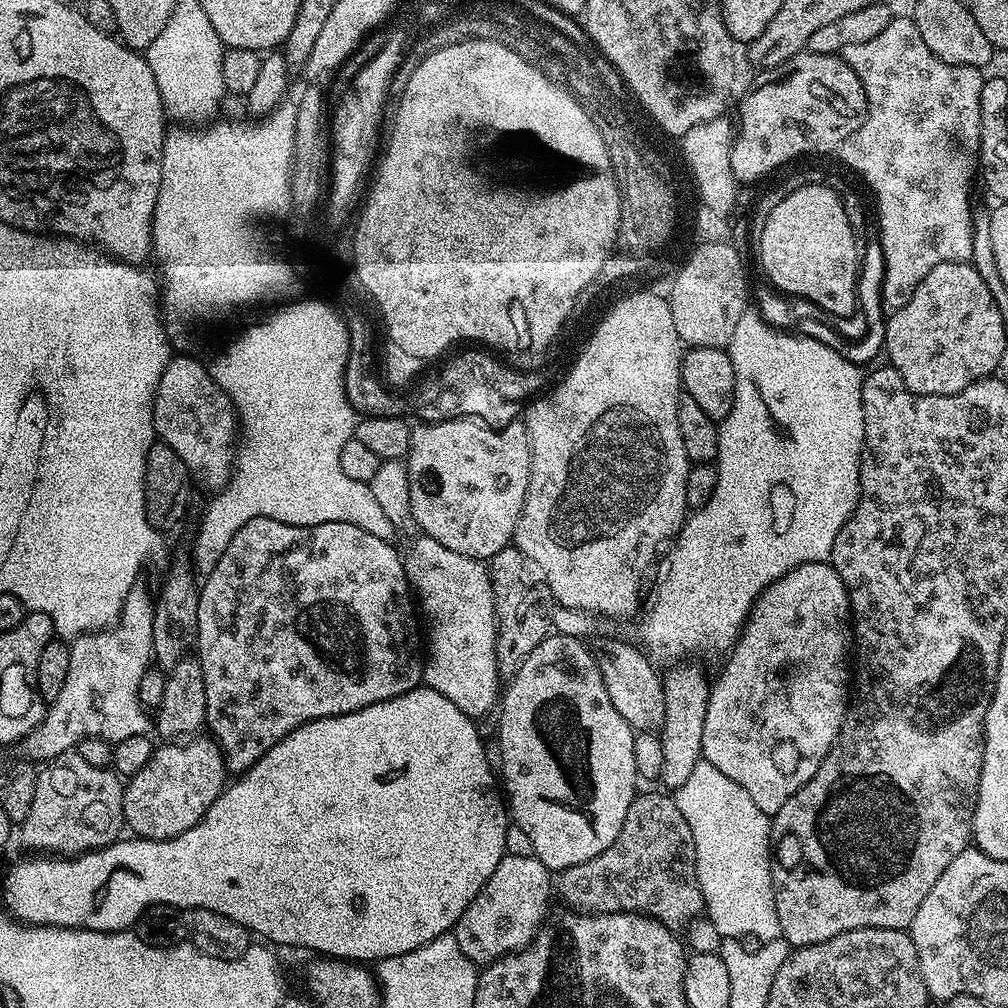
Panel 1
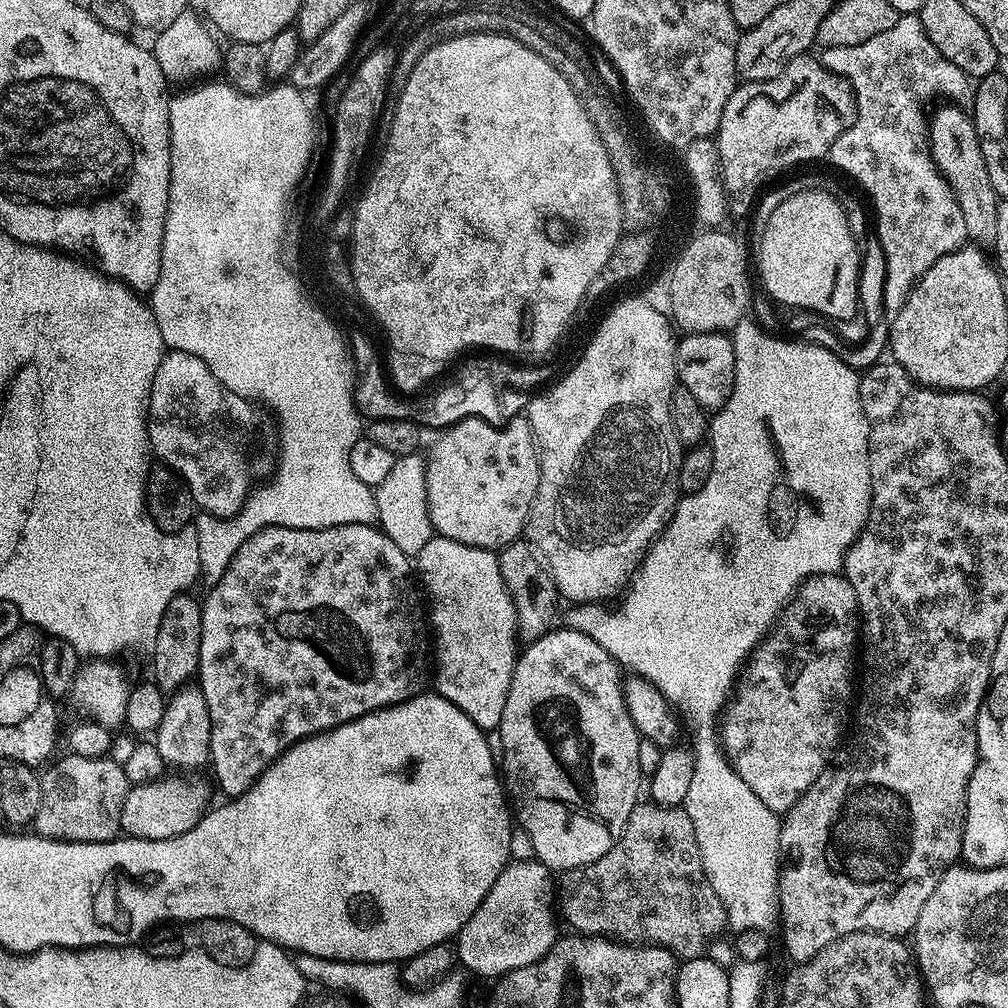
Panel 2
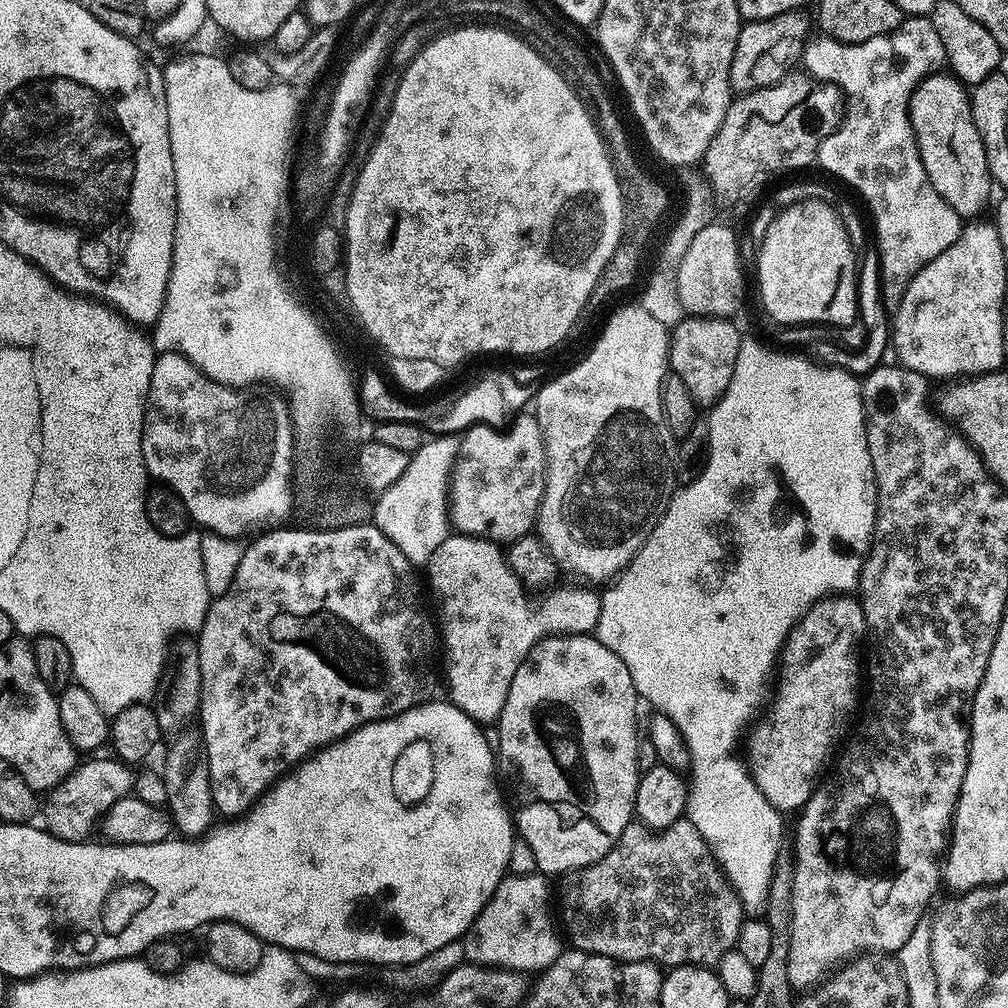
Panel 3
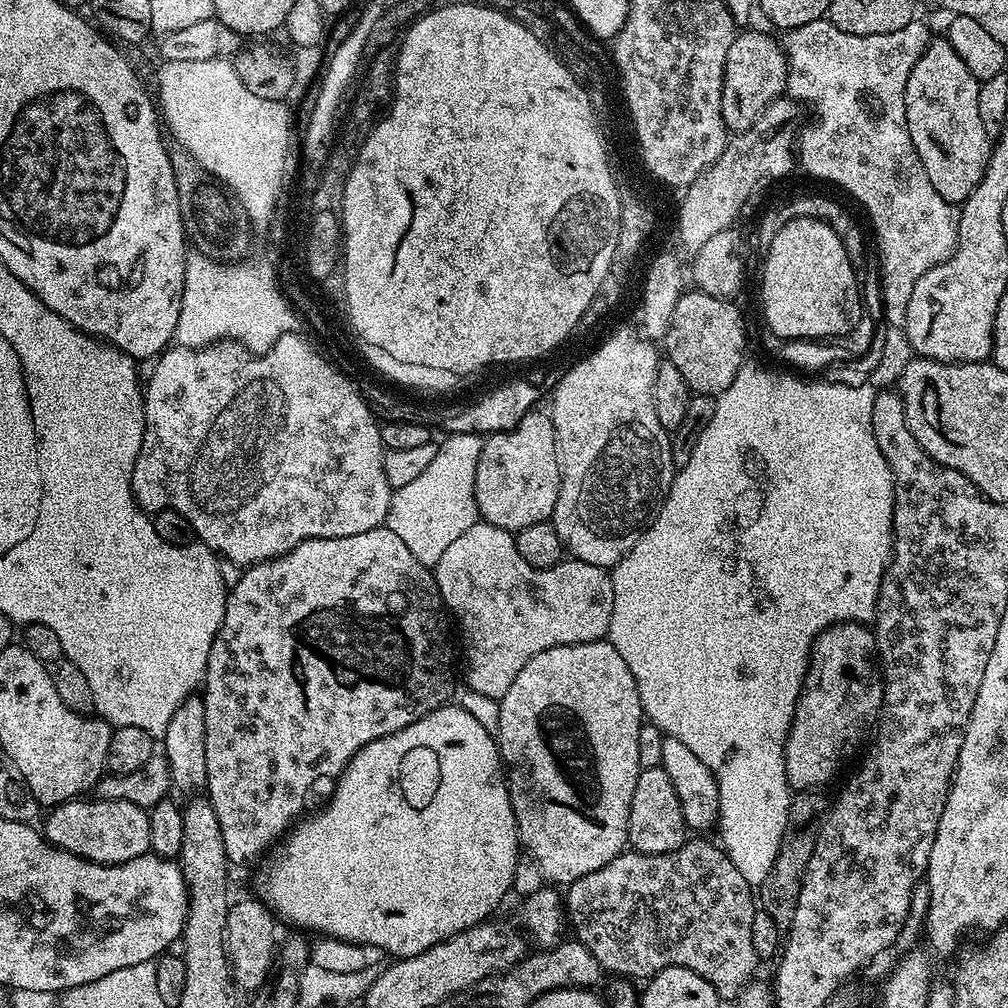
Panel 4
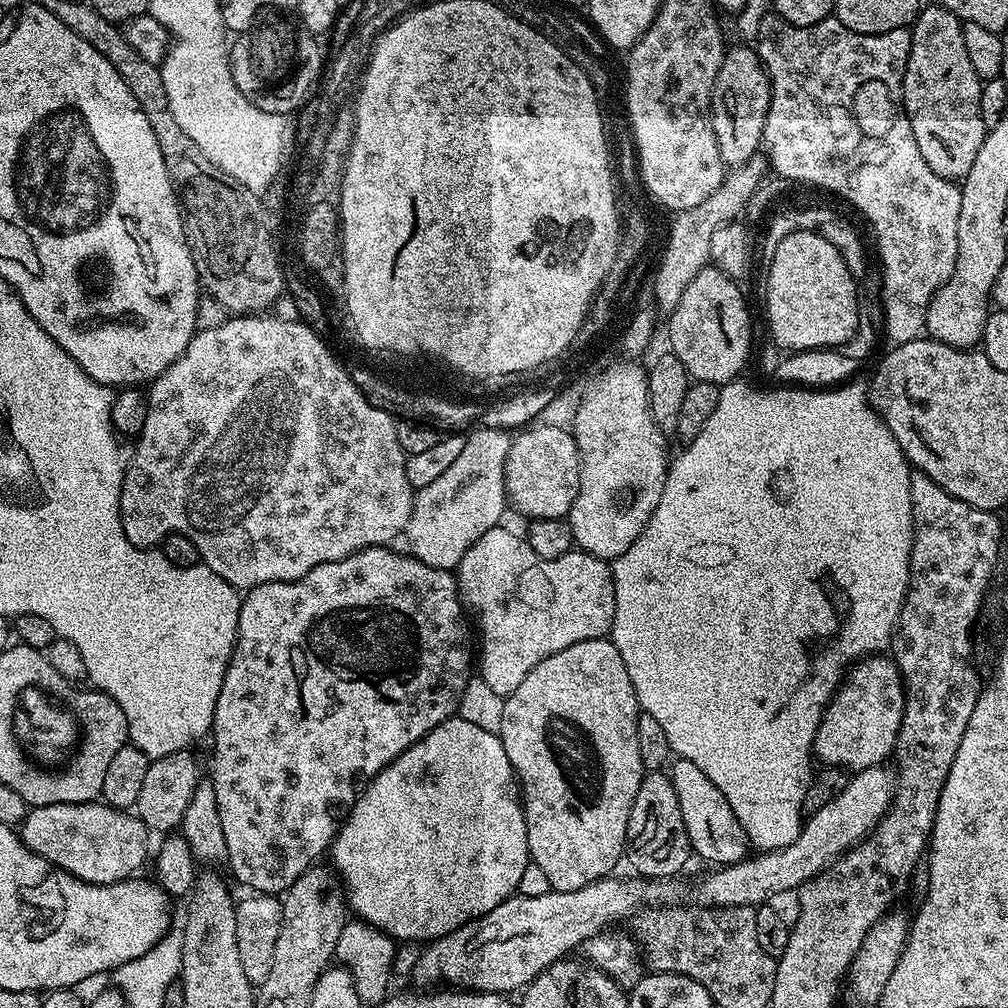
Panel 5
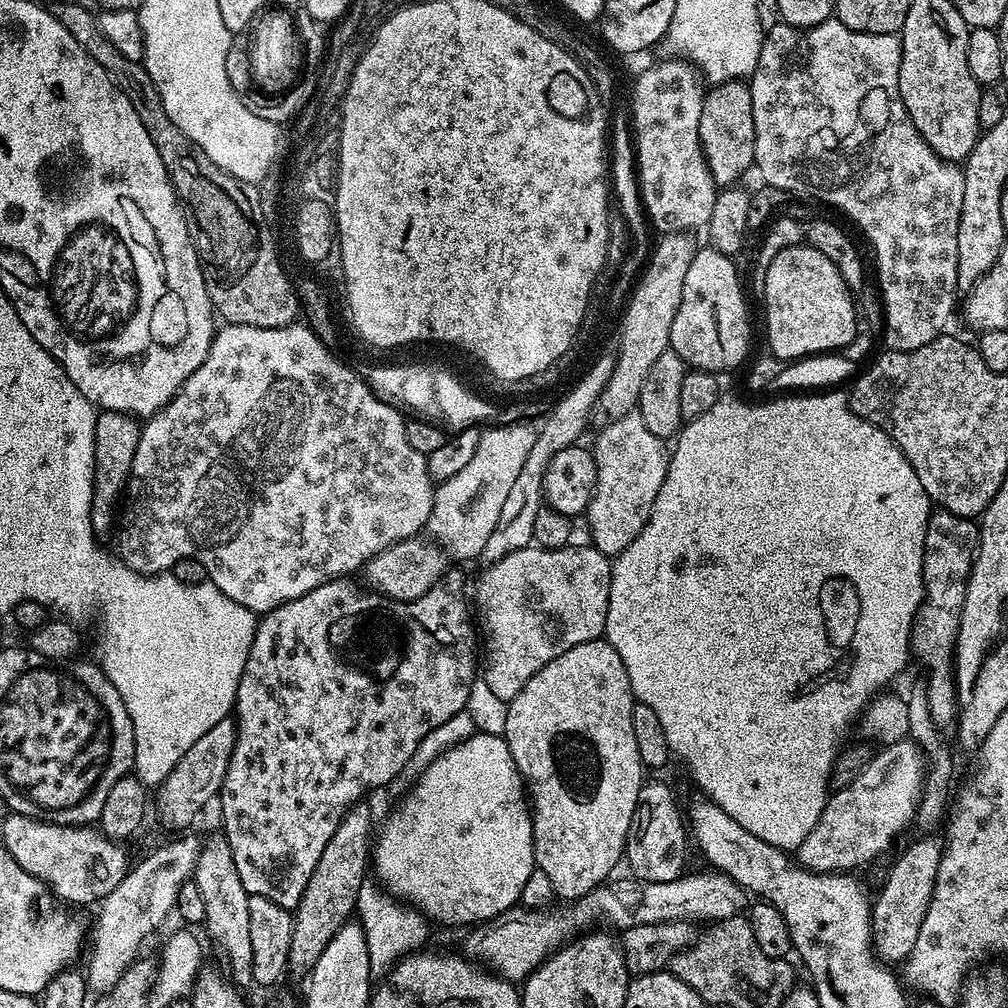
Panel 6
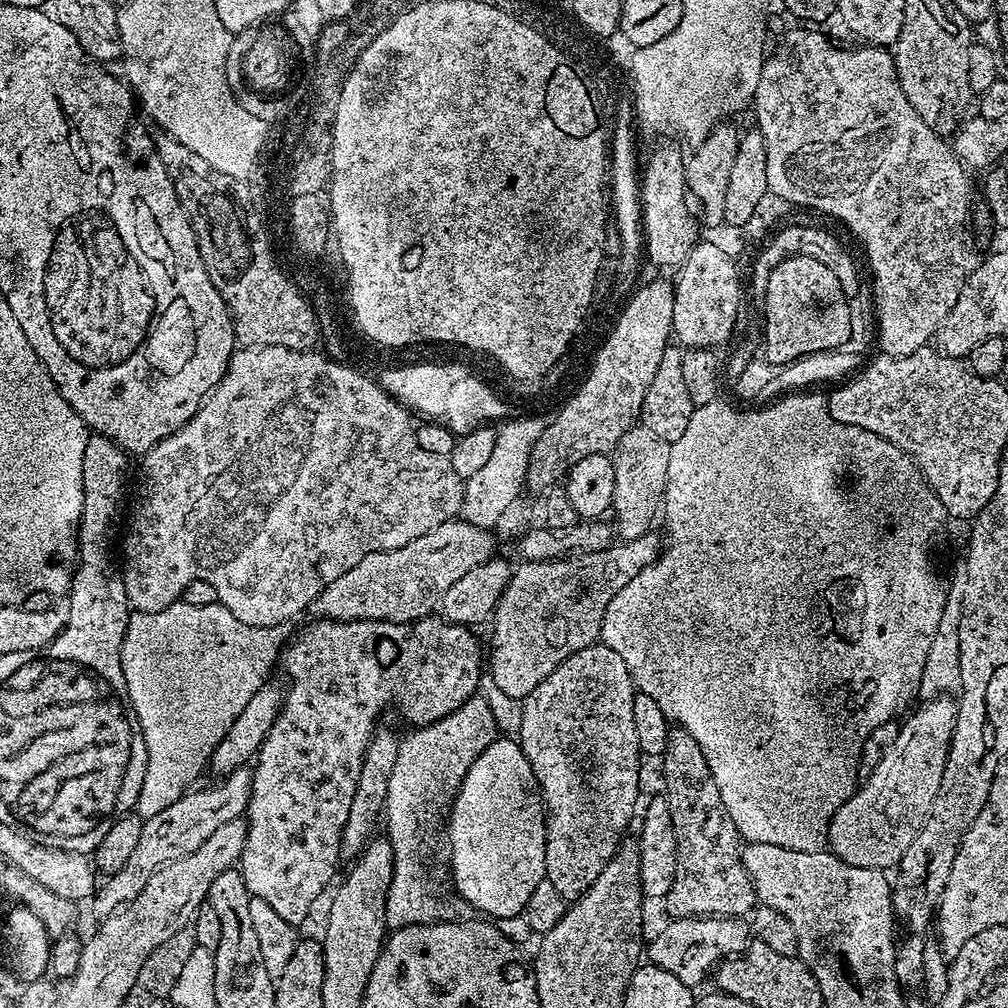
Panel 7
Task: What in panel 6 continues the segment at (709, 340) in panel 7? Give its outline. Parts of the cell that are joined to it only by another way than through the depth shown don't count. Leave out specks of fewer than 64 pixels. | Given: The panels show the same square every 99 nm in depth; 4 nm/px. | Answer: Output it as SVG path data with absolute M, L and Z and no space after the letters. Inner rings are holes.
M711 246L697 247L694 262L686 269L686 282L682 282L682 302L678 314L674 314L674 326L670 326L670 348L678 353L689 369L701 368L707 372L728 374L748 356L752 344L752 324L748 321L748 304L744 301L744 288L736 273L737 261L725 252Z

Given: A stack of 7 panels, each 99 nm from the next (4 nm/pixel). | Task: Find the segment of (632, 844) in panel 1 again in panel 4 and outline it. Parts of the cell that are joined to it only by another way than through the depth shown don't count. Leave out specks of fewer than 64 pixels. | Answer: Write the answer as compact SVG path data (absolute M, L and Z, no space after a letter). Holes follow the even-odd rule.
M708 838L685 839L681 848L666 854L621 852L606 866L567 885L566 916L570 922L572 919L575 939L583 942L609 973L644 982L670 966L682 966L694 970L694 974L702 974L721 1001L732 1002L757 975L753 923L758 900L753 885L738 874L738 866L730 862L723 847L704 839Z

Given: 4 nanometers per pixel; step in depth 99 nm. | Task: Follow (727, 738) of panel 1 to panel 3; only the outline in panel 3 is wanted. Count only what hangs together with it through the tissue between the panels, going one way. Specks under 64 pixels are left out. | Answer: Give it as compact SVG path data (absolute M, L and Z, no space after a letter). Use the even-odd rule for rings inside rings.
M835 596L829 597L827 600L820 600L796 624L796 628L791 635L788 636L787 643L784 644L782 649L782 665L778 670L778 684L780 680L780 689L775 689L775 699L771 701L770 707L767 709L768 717L765 718L760 728L756 732L756 737L752 740L752 760L750 759L750 766L753 775L756 777L757 784L763 790L763 794L772 803L776 809L782 814L789 814L788 812L795 813L797 810L804 807L804 803L812 797L812 793L818 787L818 781L821 779L820 771L824 768L824 763L828 760L828 755L832 752L832 743L843 734L844 720L848 720L856 712L856 703L861 703L862 692L860 696L860 639L866 636L866 625L864 622L864 611L860 605L859 599L851 598L848 596Z

